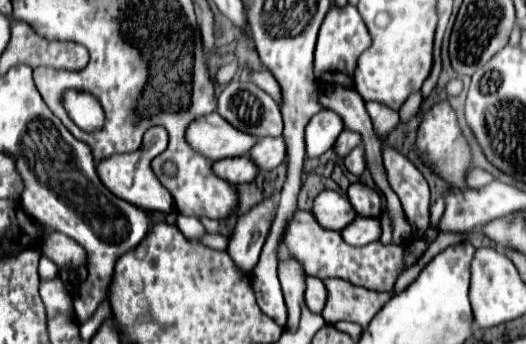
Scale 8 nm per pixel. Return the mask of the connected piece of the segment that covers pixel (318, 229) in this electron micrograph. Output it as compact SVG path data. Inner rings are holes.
M296 210L292 218L286 224L286 230L282 234L282 244L288 248L290 254L296 254L300 262L304 262L304 270L308 276L318 276L318 278L342 278L352 282L354 286L364 286L368 290L376 292L386 292L392 290L402 258L406 256L408 248L406 246L384 246L380 242L372 242L366 246L348 246L342 240L342 234L336 230L328 230L320 226L320 222L314 218L312 212Z

